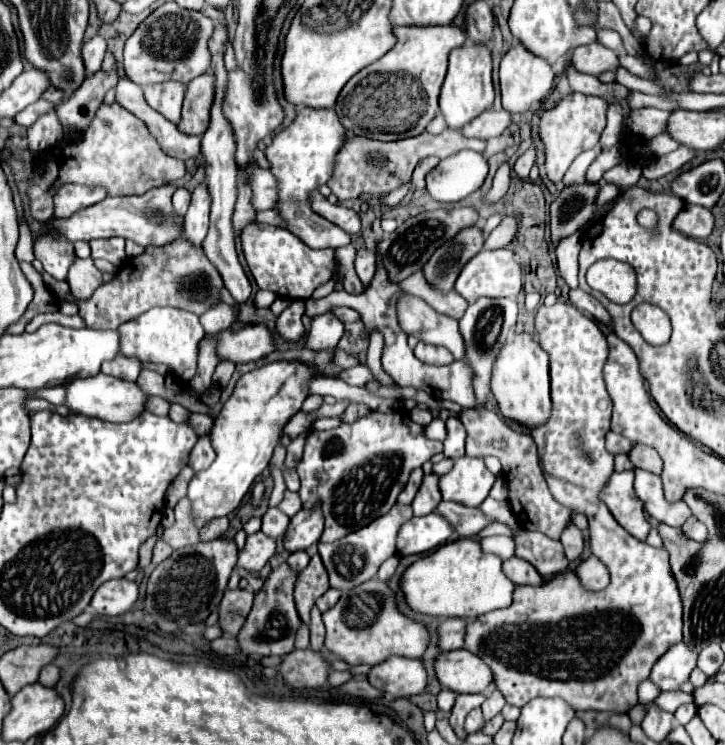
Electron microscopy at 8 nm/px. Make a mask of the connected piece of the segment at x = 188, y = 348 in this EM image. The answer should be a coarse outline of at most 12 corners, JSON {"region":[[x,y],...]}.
{"region":[[155,307],[123,323],[121,355],[167,365],[187,387],[199,317]]}

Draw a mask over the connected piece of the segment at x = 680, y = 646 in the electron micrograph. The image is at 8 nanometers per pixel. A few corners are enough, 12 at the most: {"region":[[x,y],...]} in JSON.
{"region":[[683,641],[651,669],[663,691],[677,691],[697,665],[697,653]]}

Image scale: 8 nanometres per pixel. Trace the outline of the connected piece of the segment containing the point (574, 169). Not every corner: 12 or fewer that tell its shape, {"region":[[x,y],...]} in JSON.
{"region":[[597,151],[581,153],[561,181],[563,187],[583,185],[587,167],[595,161]]}

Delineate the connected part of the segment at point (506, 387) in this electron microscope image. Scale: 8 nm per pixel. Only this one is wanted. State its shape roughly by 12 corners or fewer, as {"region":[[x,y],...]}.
{"region":[[523,331],[503,345],[491,391],[527,427],[549,417],[549,353]]}

